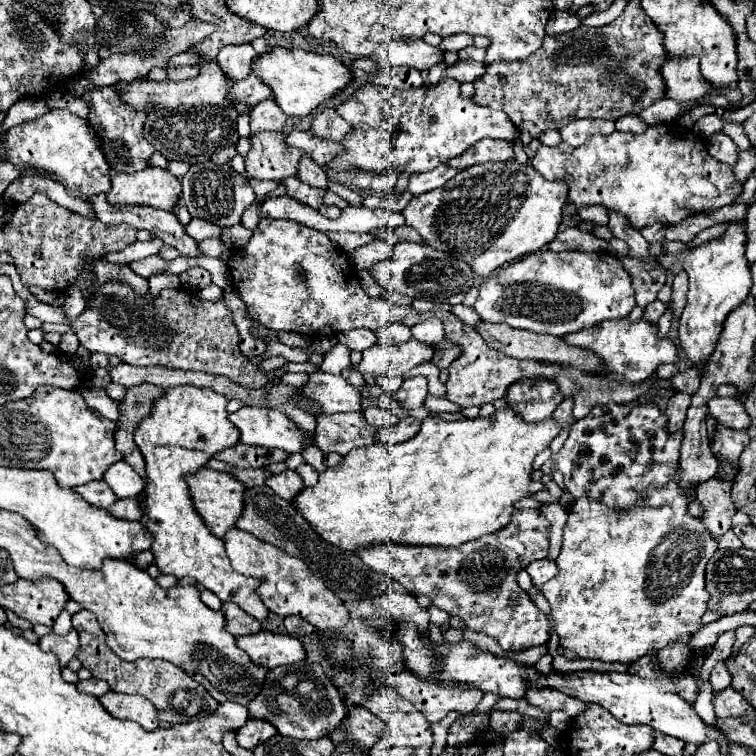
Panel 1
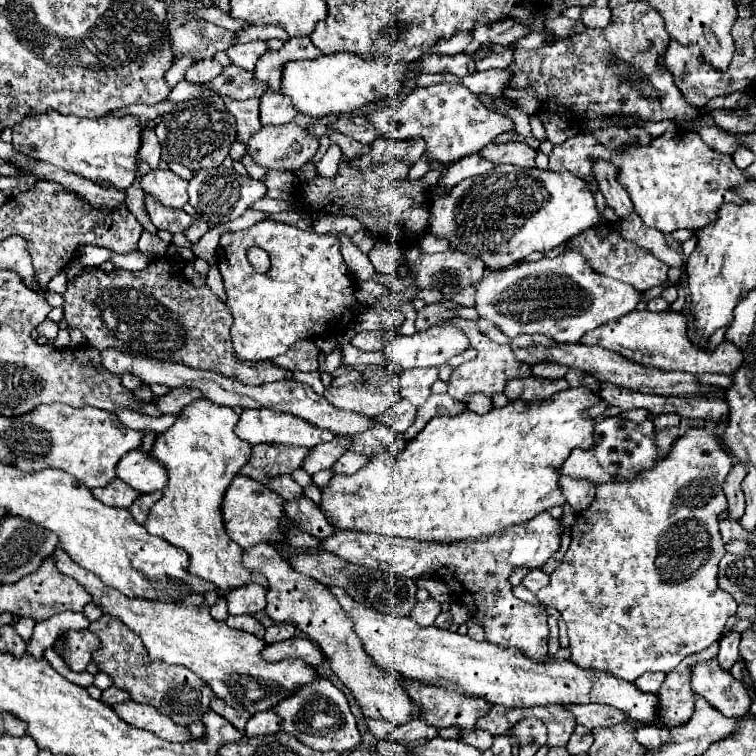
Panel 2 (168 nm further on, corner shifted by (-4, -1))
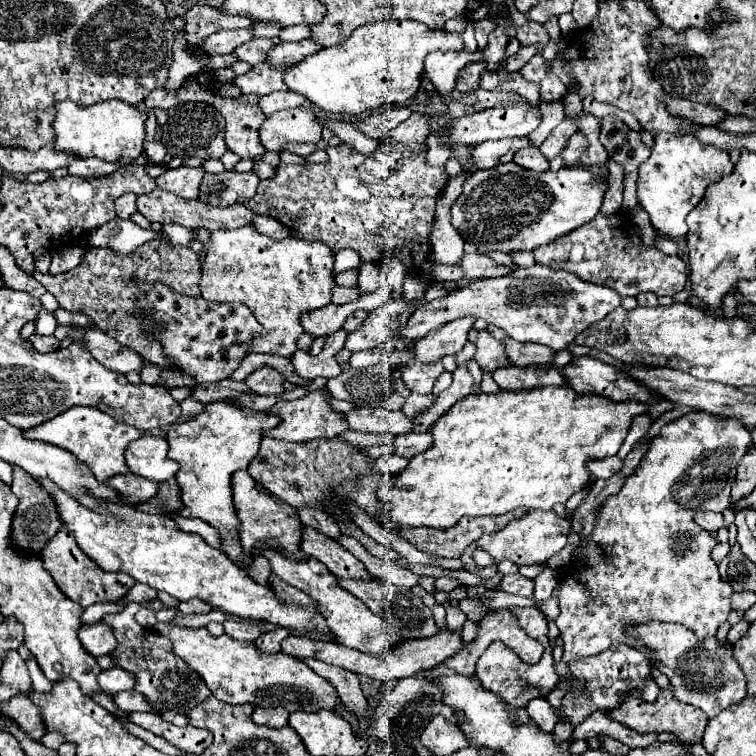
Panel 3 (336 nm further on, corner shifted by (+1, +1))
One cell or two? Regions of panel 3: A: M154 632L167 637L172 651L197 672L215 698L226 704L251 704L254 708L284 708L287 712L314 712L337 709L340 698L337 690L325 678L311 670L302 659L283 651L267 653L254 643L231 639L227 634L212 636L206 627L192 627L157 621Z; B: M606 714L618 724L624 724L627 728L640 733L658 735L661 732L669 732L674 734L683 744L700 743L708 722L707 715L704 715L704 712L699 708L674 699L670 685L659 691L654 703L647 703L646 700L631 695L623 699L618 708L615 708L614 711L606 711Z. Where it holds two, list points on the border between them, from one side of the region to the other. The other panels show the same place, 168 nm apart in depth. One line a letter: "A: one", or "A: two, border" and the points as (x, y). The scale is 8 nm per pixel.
A: one
B: one

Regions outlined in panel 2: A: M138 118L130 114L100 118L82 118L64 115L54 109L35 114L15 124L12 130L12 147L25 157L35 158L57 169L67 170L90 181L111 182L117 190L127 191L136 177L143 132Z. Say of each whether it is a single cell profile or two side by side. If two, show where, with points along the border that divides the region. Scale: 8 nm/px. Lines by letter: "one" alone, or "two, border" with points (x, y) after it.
A: one

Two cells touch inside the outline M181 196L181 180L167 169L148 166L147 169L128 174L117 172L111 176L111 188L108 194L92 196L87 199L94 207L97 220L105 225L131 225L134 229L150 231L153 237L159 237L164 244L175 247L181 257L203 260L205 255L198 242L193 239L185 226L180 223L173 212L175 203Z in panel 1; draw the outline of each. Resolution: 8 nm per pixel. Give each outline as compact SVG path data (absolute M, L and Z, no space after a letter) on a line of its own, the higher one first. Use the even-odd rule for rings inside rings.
M148 166L132 174L113 174L105 200L113 208L145 206L173 211L180 196L181 180L172 175L168 168Z
M101 194L99 196L92 196L87 199L88 202L94 207L94 212L97 215L97 220L103 221L105 225L131 225L134 229L145 229L150 231L153 237L159 237L164 241L164 244L170 245L170 247L175 247L181 257L189 257L192 259L203 260L205 255L200 250L198 242L193 239L188 232L186 232L185 226L180 223L176 218L176 215L172 213L173 211L163 211L162 209L155 209L153 207L127 207L127 208L113 208L112 205L108 204L105 200L106 194Z

